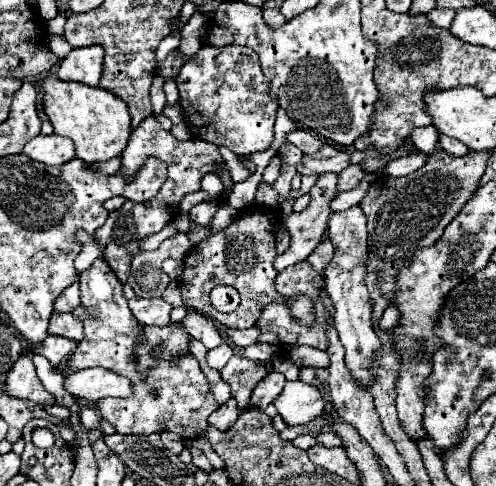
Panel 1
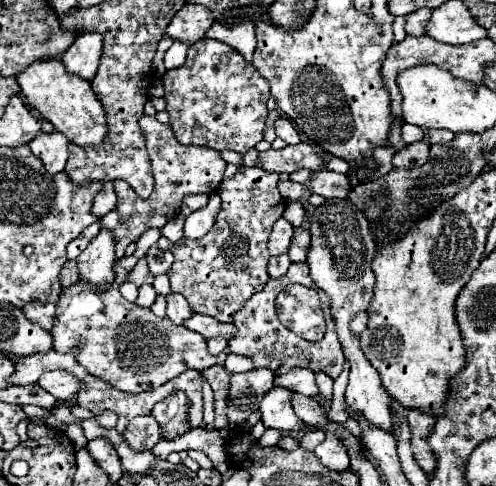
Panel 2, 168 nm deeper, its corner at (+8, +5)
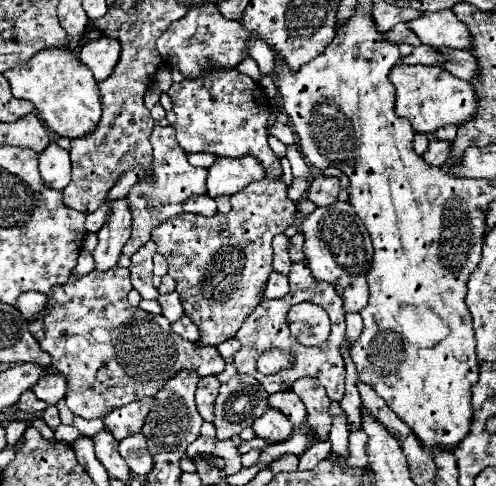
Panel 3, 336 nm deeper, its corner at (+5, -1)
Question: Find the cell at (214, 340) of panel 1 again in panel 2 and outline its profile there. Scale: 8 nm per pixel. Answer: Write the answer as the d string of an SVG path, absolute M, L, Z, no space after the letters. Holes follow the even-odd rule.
M168 294L168 310L166 310L166 316L174 322L174 324L184 324L190 316L192 316L192 310L190 310L190 304L186 302L184 296L180 294Z

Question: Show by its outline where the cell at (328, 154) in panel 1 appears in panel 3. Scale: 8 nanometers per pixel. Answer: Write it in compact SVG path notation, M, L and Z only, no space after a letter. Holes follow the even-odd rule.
M251 156L243 158L217 158L207 170L207 194L217 196L233 196L243 190L249 182L267 178L259 160Z

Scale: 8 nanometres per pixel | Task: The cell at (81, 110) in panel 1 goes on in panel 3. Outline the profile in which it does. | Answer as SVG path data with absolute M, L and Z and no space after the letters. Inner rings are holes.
M47 48L37 52L27 64L9 68L3 76L11 84L11 92L17 98L29 100L35 104L39 118L59 136L69 140L81 138L87 132L93 132L101 118L101 100L97 82L91 76L89 68L77 60L77 56L65 48Z

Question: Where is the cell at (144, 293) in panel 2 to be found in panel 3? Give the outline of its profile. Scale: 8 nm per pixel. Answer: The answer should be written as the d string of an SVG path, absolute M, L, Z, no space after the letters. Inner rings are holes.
M147 242L145 246L141 246L133 256L131 256L131 284L133 288L147 300L157 300L159 292L157 288L153 288L151 278L153 278L153 254L155 254L155 242Z

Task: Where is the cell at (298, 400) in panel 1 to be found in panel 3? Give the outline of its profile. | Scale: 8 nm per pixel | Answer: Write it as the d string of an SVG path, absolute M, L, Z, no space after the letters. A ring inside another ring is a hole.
M269 408L263 416L259 416L253 422L253 430L257 438L267 440L269 444L277 444L283 442L291 436L293 432L293 424L275 408Z

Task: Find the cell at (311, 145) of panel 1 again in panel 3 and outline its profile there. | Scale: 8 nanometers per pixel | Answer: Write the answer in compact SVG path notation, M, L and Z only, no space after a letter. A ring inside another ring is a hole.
M275 122L269 126L269 134L279 138L285 146L289 144L295 144L295 136L293 136L293 130L287 126L287 124L281 124L281 122Z

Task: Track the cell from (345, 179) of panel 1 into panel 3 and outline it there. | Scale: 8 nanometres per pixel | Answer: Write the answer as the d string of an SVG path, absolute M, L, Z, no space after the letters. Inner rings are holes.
M323 174L313 178L307 190L307 198L315 206L329 206L337 202L337 194L339 194L339 178L327 178Z

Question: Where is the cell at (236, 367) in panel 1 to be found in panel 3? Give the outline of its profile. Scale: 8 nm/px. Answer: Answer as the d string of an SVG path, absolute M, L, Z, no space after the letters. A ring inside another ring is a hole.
M207 376L207 378L199 380L195 398L197 398L197 410L205 422L211 422L215 418L213 416L213 402L215 402L217 390L219 390L219 380L215 376Z

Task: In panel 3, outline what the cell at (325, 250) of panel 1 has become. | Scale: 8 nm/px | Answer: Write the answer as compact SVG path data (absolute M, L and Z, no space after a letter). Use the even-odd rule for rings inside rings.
M297 232L293 238L289 238L289 258L293 262L303 262L305 254L303 254L303 236Z

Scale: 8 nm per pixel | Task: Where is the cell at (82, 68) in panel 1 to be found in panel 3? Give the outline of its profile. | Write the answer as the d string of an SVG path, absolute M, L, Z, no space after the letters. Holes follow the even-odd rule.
M101 36L97 40L89 40L87 44L81 46L81 52L79 52L79 60L91 68L93 76L97 82L105 80L115 64L119 62L119 42L115 38L107 38L107 36Z

